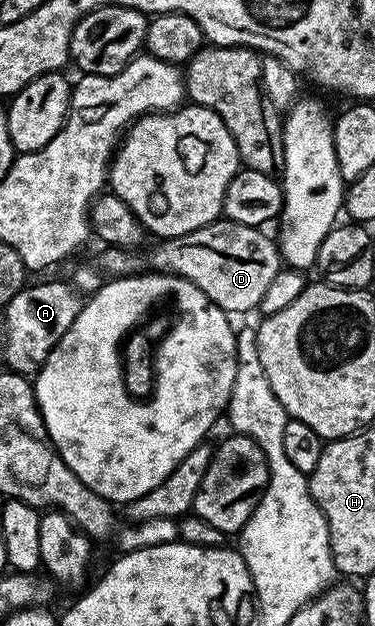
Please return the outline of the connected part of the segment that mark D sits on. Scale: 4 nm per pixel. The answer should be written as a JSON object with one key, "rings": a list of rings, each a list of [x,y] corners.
{"rings":[[[224,218],[194,232],[162,239],[158,244],[161,244],[158,248],[150,250],[149,260],[144,251],[136,248],[106,247],[99,259],[100,267],[109,278],[145,274],[150,269],[157,274],[181,276],[199,286],[226,314],[249,312],[252,308],[254,311],[267,294],[267,286],[271,286],[275,274],[283,268],[279,244],[274,237],[272,240],[261,228]]]}

